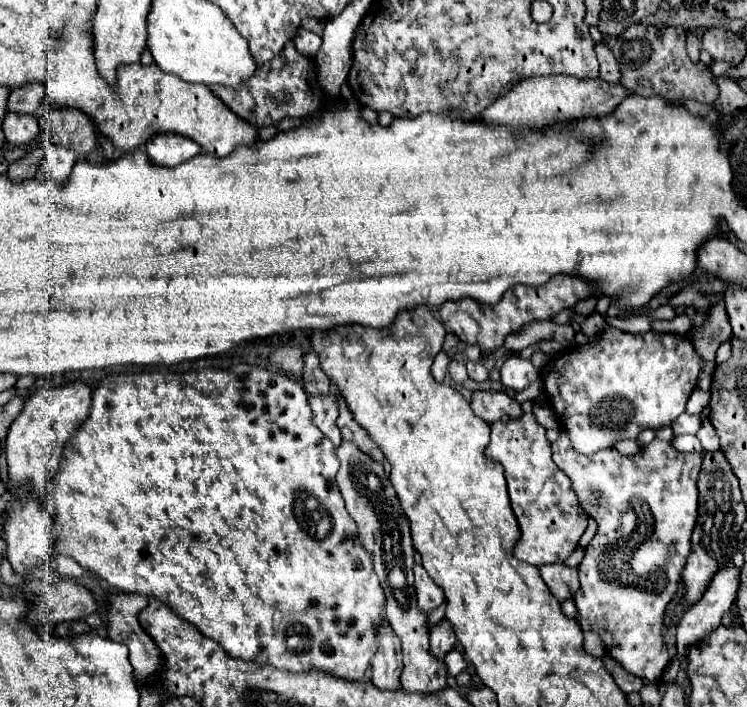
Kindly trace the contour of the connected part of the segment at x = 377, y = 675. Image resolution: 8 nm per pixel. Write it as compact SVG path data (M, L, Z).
M385 622L379 628L379 648L371 660L371 682L379 690L401 690L401 644L391 626Z

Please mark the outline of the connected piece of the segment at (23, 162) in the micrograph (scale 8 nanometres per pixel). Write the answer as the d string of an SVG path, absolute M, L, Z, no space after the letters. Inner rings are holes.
M33 150L29 152L27 156L23 156L21 160L9 164L9 170L7 170L7 176L11 182L25 182L29 178L35 176L37 172L37 166L39 166L39 160L43 158L43 150Z

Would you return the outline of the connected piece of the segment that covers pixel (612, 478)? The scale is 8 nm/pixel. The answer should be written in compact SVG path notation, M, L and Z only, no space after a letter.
M561 430L559 432L559 440L551 444L553 448L553 462L571 478L573 482L573 490L577 492L579 496L579 502L581 502L581 508L593 516L597 522L599 522L599 530L593 538L593 542L587 546L587 554L583 558L583 562L579 564L579 582L581 582L581 588L579 592L575 592L573 600L575 600L575 606L579 610L579 624L583 630L593 630L601 636L607 652L631 674L639 676L639 678L645 678L649 682L653 680L659 680L665 666L669 664L669 652L665 652L665 642L663 642L663 636L661 636L661 628L663 628L663 614L665 614L665 606L669 604L669 600L675 596L677 592L677 586L679 586L679 580L681 580L681 570L687 562L687 556L689 556L689 546L691 546L691 532L693 532L693 526L695 526L695 520L697 520L697 498L699 498L699 490L697 490L697 480L699 480L699 468L701 468L701 462L703 462L703 454L705 452L695 452L695 454L689 454L689 452L679 452L673 448L671 442L665 442L665 440L653 440L651 444L643 446L639 454L635 456L621 456L615 448L607 448L607 450L599 450L597 454L591 454L591 456L583 456L583 454L577 454L573 448L571 448L571 442L567 438L567 434Z

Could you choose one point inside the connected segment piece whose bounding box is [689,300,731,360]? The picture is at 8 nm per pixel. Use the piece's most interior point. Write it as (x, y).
(716, 330)

